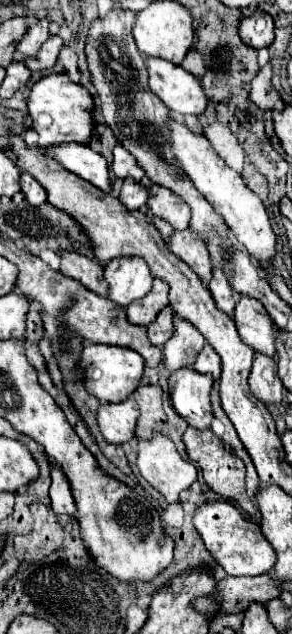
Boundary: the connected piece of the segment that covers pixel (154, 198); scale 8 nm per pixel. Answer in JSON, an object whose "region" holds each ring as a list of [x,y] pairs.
{"region":[[[144,176],[141,181],[146,189],[149,189],[149,209],[153,211],[153,215],[167,219],[173,229],[187,229],[189,227],[189,205],[185,205],[185,201],[181,201],[181,197],[173,195],[169,189],[155,185],[151,180]]]}

